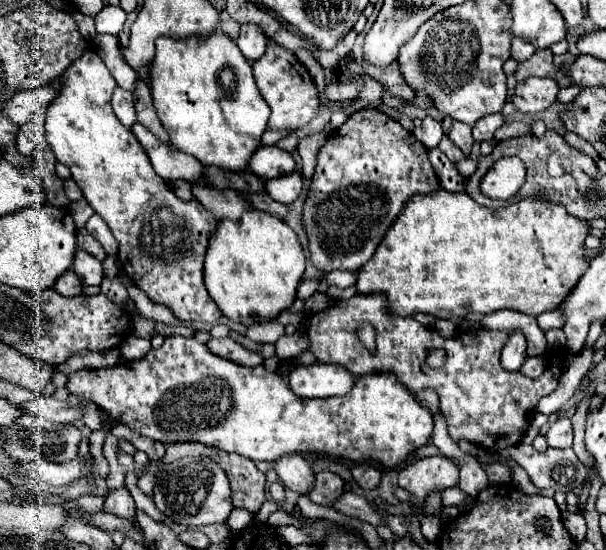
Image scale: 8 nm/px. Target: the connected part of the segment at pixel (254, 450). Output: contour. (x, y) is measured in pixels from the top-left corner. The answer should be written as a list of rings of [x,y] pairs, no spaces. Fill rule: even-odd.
[[[166,336],[158,350],[150,350],[140,360],[130,360],[118,366],[100,370],[78,370],[68,374],[66,388],[70,396],[94,402],[106,412],[110,422],[128,426],[138,436],[154,442],[200,442],[228,454],[240,454],[252,462],[274,462],[286,454],[330,454],[352,462],[380,462],[384,468],[394,468],[418,446],[428,444],[434,420],[426,408],[418,404],[414,394],[394,376],[394,372],[372,372],[358,376],[352,390],[340,398],[304,400],[290,392],[284,380],[266,372],[264,366],[246,368],[226,358],[214,356],[204,342],[184,336]]]

